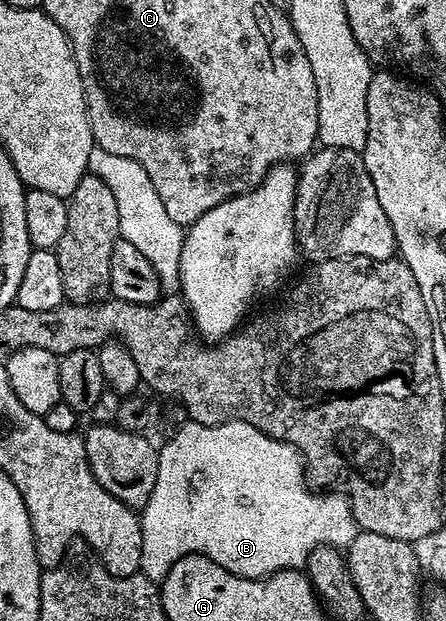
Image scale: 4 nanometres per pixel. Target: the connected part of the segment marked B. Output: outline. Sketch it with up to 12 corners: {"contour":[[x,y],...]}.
{"contour":[[186,422],[141,509],[140,572],[189,552],[240,578],[360,531],[302,456]]}

